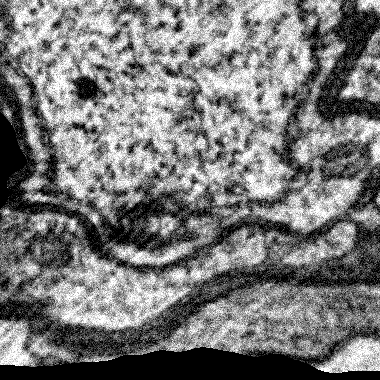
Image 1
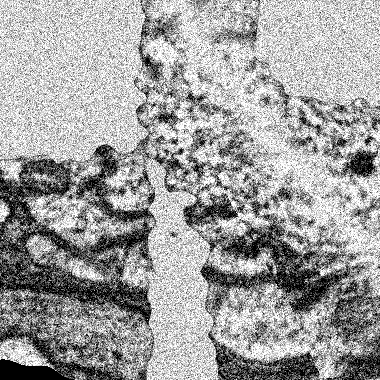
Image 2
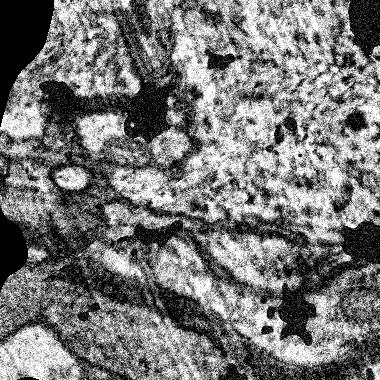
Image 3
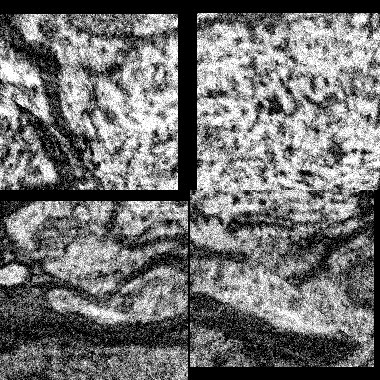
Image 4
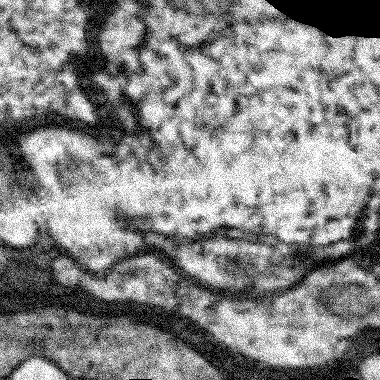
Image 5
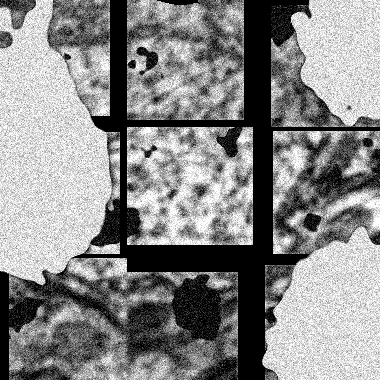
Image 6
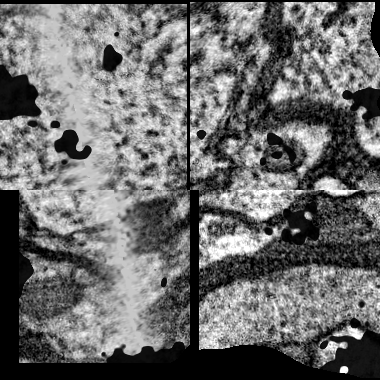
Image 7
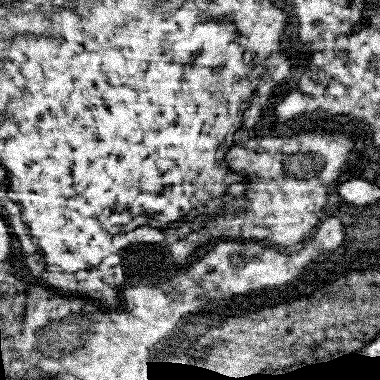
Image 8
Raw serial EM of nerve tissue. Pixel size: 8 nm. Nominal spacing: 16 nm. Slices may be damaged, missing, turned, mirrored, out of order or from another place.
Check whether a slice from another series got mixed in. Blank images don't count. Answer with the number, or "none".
none

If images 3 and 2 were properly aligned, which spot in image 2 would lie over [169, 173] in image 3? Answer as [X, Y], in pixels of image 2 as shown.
[88, 195]

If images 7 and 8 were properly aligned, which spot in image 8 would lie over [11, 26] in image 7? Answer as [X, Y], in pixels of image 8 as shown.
[17, 53]

